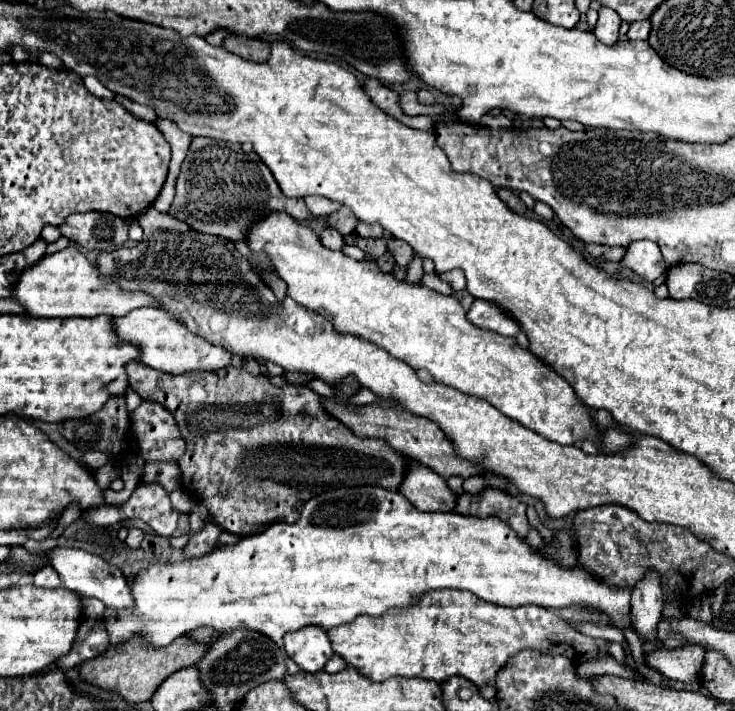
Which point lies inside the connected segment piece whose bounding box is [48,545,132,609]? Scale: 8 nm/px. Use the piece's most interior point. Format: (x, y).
(87, 574)

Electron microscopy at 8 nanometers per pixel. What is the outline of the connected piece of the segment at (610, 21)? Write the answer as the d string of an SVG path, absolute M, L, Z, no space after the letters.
M608 7L600 9L600 19L594 29L594 35L604 43L604 45L614 45L618 41L618 31L620 31L620 17Z

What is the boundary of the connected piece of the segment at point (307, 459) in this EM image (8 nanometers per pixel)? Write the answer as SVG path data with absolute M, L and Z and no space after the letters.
M140 361L128 363L126 371L130 377L130 387L144 401L160 403L176 415L176 425L188 449L186 455L190 455L190 459L178 461L182 471L182 487L208 509L212 519L224 531L234 535L254 535L276 521L292 523L304 501L330 489L374 485L388 491L398 491L404 479L410 459L408 455L394 451L386 441L368 437L362 439L354 435L352 429L342 425L328 413L328 409L324 409L322 397L308 387L274 387L264 375L254 377L244 369L234 367L228 369L224 379L218 379L216 373L206 371L172 377Z

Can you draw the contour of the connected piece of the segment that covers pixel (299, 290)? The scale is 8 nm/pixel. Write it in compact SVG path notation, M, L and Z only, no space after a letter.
M272 213L272 217L260 221L260 225L256 225L252 233L248 233L248 247L252 251L268 253L276 273L288 285L288 297L292 297L306 309L328 317L340 333L352 333L356 337L368 339L386 349L392 357L408 363L412 369L428 369L434 381L486 399L510 419L526 425L528 429L534 429L536 433L542 433L546 439L560 445L574 445L588 439L600 445L600 453L620 453L632 447L634 437L614 423L602 433L596 427L594 415L584 407L584 403L580 403L576 393L572 393L572 387L562 377L556 377L552 369L540 365L540 361L536 361L532 353L522 349L516 339L500 337L484 329L474 329L466 319L466 311L454 295L442 295L438 291L430 291L428 287L396 281L390 273L382 273L374 261L356 261L352 257L346 257L342 251L324 249L320 247L318 235L312 233L308 225L292 221L292 217L286 217L286 213Z

